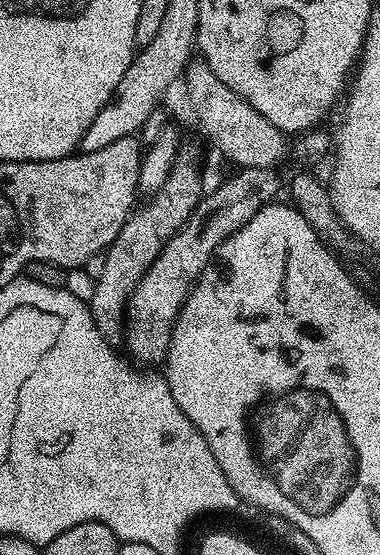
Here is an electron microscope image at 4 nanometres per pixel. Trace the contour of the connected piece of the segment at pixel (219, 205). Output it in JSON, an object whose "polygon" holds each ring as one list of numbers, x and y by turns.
{"polygon":[[245,167,236,170,235,173,236,175,228,177,227,183,213,188,212,191,210,188,204,194,198,205,193,209,191,216,185,221,185,225,168,241,165,249,161,249,157,261,153,261,153,265,149,265,149,269,128,297,125,320,125,347,128,347,126,350,136,364,159,365,166,360,171,334,175,328,175,323,179,319,181,309,186,305,187,298,191,295,191,288,203,276,204,269,211,266,213,256,218,252,219,246,230,235,240,231,262,207,266,207,268,203,272,202,273,197,278,196,275,194,279,194,281,191,281,185,278,183,267,183,267,179,259,179,259,168]]}

